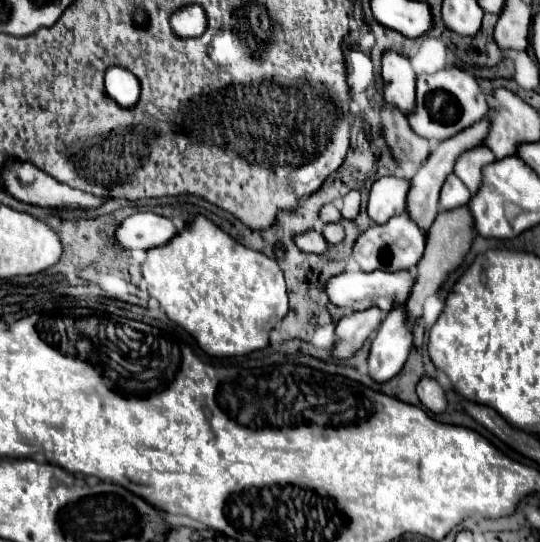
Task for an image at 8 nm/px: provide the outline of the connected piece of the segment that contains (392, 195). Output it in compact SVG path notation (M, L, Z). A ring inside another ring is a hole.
M381 177L373 183L369 193L367 213L377 225L387 223L391 217L405 211L405 197L409 191L409 181L401 177Z

